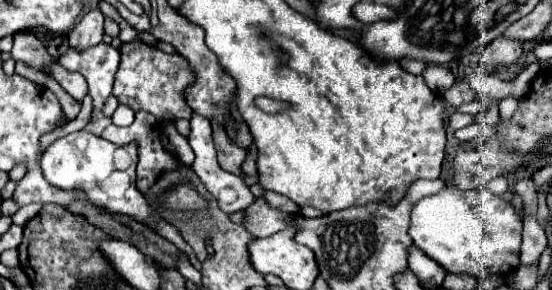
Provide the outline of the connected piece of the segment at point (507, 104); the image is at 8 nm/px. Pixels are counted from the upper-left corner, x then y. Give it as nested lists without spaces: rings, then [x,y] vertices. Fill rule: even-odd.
[[[512,96],[506,97],[499,104],[500,119],[510,119],[517,109],[518,102]]]

